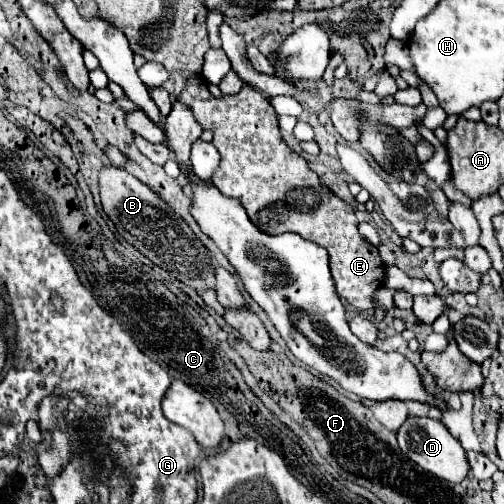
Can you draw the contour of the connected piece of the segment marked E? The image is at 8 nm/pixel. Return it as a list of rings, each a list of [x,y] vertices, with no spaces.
[[[198,76],[188,78],[186,88],[182,90],[182,94],[178,98],[192,108],[192,112],[200,124],[206,124],[214,130],[212,144],[220,152],[220,164],[212,176],[212,184],[218,190],[222,190],[226,196],[238,198],[244,204],[252,224],[256,228],[260,228],[262,232],[266,232],[266,234],[296,232],[302,238],[312,240],[312,242],[320,244],[322,248],[326,248],[330,254],[330,270],[336,280],[338,296],[344,298],[346,302],[350,302],[352,306],[356,306],[358,310],[374,310],[376,302],[372,296],[380,286],[384,286],[384,278],[386,278],[380,252],[376,246],[372,246],[358,234],[358,218],[354,216],[354,210],[350,204],[346,204],[338,196],[320,196],[322,182],[320,182],[318,174],[312,172],[308,168],[308,162],[284,142],[284,138],[278,130],[276,112],[270,106],[270,102],[262,94],[258,94],[254,88],[242,88],[236,96],[214,98],[208,92],[206,82]]]

